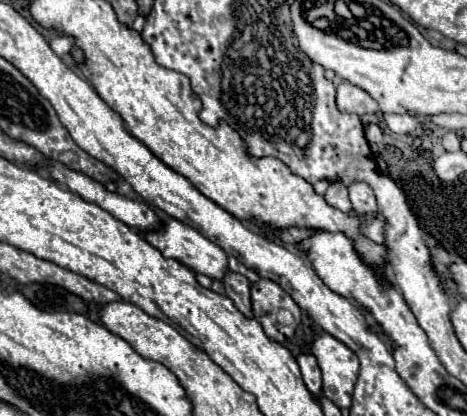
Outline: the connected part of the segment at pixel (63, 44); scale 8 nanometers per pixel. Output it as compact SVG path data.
M59 36L59 38L53 38L53 40L49 42L49 46L51 46L51 50L53 50L59 58L63 58L63 56L69 54L69 50L71 50L71 46L73 46L73 40L71 40L69 36Z

